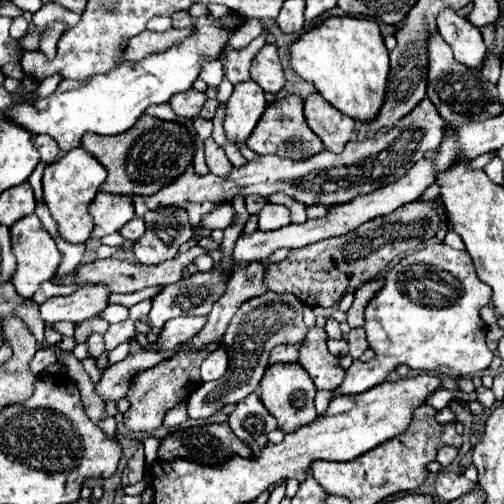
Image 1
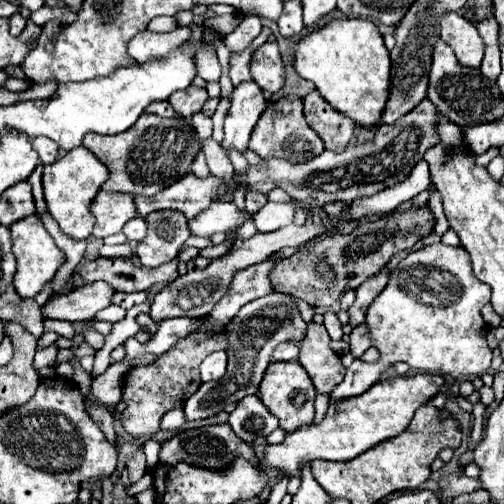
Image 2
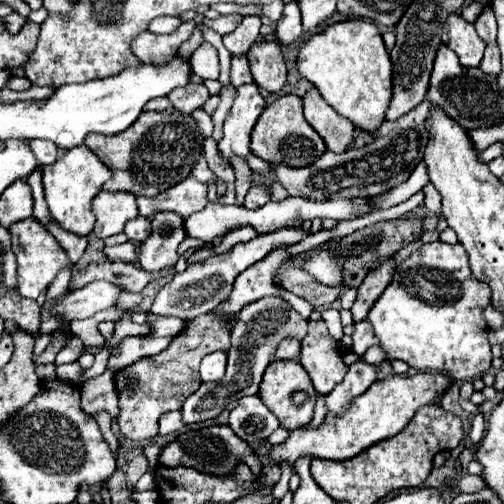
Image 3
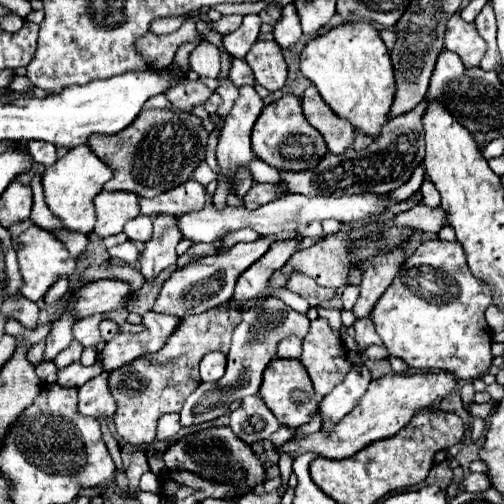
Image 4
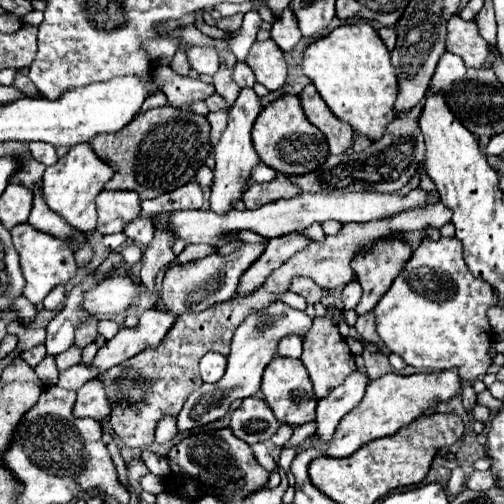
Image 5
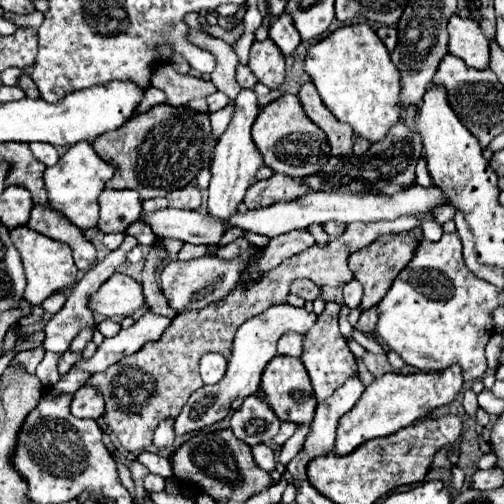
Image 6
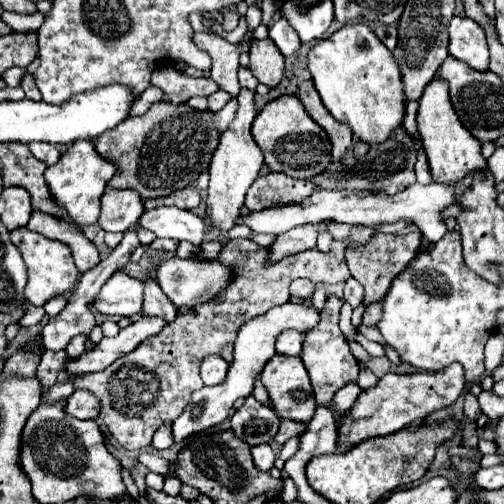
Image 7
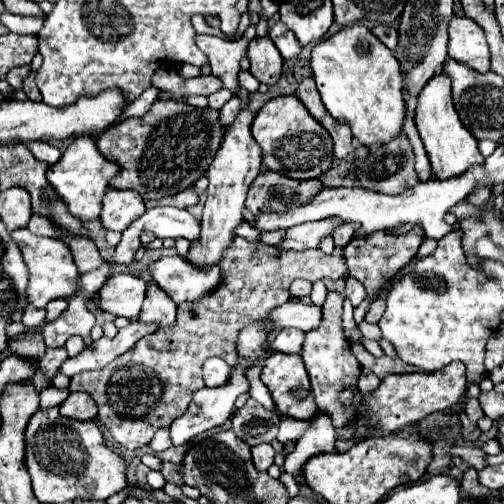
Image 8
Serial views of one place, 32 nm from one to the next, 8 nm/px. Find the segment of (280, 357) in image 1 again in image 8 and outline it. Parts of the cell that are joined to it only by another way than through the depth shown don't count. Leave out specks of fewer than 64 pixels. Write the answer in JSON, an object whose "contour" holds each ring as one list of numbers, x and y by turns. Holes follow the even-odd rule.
{"contour":[[284,328,278,334,274,348,284,354,298,354,302,344,304,344,304,332,300,328]]}

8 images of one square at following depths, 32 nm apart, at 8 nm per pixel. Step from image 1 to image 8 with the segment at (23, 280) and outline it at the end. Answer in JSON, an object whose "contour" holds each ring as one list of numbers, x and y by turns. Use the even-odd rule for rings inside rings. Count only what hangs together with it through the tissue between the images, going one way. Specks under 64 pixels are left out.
{"contour":[[28,228,12,232,12,240,16,240,16,244,20,246,20,250,24,254,24,262,30,270,30,282,26,288,26,296,28,296,30,304,34,304,36,308,46,308,46,304,52,300,58,300,58,298,68,300,76,294,80,274,74,264,70,248,62,240,34,236]]}

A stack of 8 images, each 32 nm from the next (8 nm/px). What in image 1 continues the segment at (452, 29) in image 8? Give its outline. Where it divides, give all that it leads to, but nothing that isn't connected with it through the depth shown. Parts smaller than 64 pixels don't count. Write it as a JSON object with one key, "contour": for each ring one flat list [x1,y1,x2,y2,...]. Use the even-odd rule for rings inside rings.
{"contour":[[444,10,438,16,438,30,446,44,452,48,454,58,470,68,480,66,486,54,484,40,480,36,480,30,470,24,466,18,458,16,454,10]]}

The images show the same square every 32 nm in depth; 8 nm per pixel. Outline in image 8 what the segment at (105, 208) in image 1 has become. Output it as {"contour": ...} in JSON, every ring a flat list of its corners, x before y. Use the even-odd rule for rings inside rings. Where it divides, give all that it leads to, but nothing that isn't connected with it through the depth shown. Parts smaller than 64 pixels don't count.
{"contour":[[110,188,102,202,100,220,106,230,122,232,132,220,142,216,144,210,146,210,146,206,138,192]]}

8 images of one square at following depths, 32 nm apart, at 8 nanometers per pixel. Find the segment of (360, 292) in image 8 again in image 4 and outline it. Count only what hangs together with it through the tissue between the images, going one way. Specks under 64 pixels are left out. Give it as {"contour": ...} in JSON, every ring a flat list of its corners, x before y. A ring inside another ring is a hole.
{"contour":[[348,284,342,292,342,304,344,304,344,310,352,310,356,300,360,298,360,286,354,286,354,284]]}

